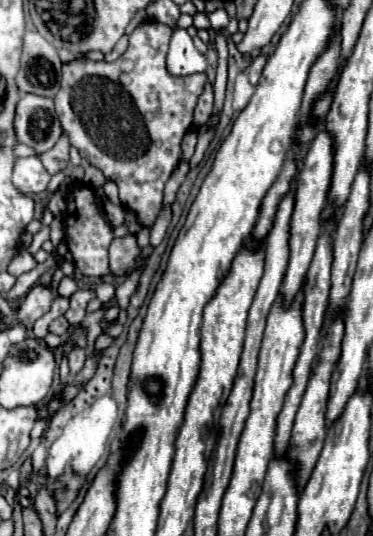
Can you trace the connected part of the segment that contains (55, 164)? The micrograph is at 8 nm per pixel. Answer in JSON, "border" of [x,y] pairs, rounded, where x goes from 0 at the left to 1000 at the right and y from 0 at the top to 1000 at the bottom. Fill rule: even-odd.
{"border":[[[166,250],[139,280],[107,287],[107,299],[113,299],[118,313],[129,317],[129,325],[150,325],[182,310],[182,276],[188,276],[182,254]]]}

